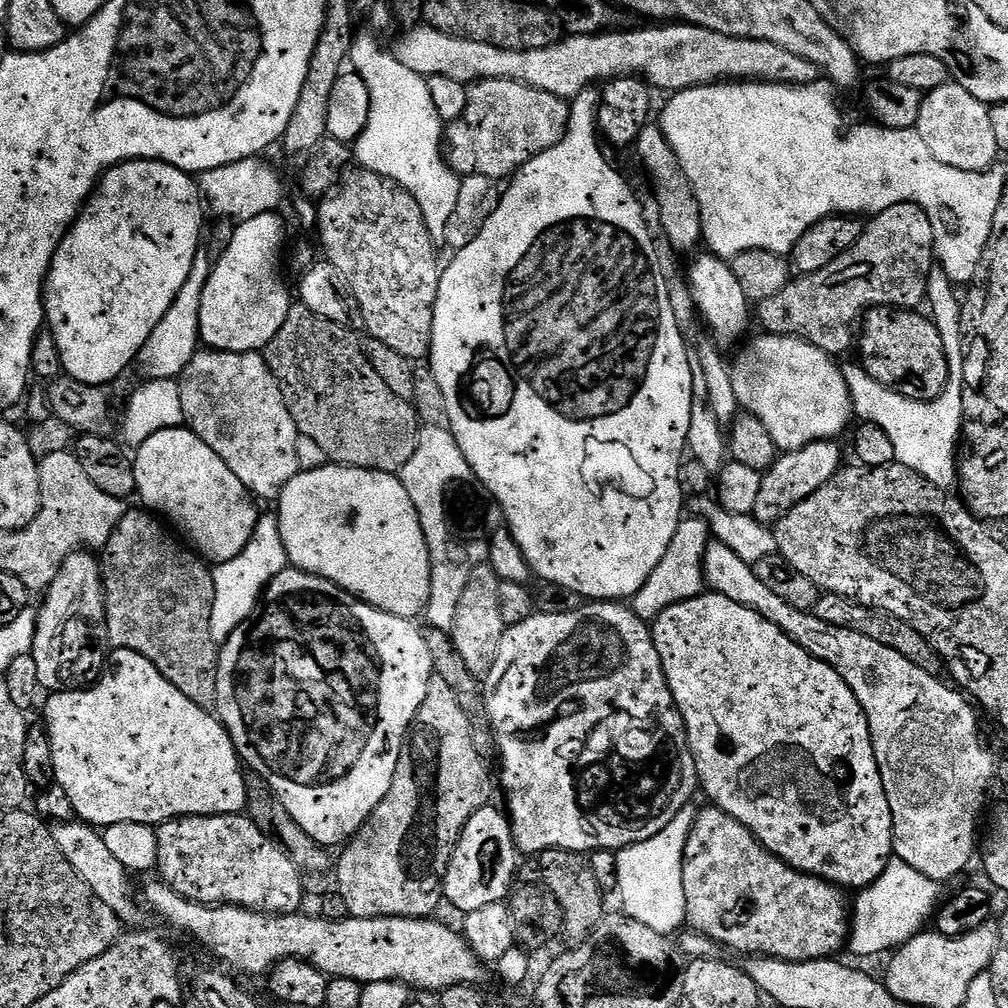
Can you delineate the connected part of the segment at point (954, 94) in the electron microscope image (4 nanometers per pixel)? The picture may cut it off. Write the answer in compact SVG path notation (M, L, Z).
M949 82L925 95L915 129L938 162L946 162L946 166L954 166L958 170L986 172L997 163L998 157L988 110L989 105L974 98L974 94L970 94L963 86Z

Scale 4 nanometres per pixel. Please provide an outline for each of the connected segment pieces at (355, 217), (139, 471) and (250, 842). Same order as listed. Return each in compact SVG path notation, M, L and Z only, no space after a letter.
M359 166L345 171L339 184L319 201L316 210L316 228L324 246L327 263L336 267L346 278L350 290L360 307L360 320L368 327L367 335L378 342L386 342L413 362L429 355L432 350L434 306L442 264L436 261L437 241L430 234L422 218L418 202L400 184L395 184L377 172Z
M190 427L162 430L154 438L146 438L144 445L135 449L134 463L141 505L169 525L177 524L184 531L183 539L209 565L230 562L246 550L258 519L253 497Z
M237 814L234 816L180 816L176 820L168 820L156 828L156 837L158 838L158 862L156 868L160 872L159 879L171 886L178 894L182 894L182 898L193 900L199 904L232 904L236 908L248 908L251 912L266 912L269 916L291 916L301 911L300 903L304 900L304 884L302 873L297 868L295 862L288 857L287 852L280 847L277 841L271 836L262 834L262 830L258 826L254 826L254 822L248 819L247 815Z

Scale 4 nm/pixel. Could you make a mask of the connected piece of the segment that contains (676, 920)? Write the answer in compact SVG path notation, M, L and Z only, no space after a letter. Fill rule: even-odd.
M681 807L680 813L658 834L646 842L638 842L616 853L618 862L618 882L615 891L620 892L624 903L623 915L650 926L658 934L668 936L679 924L686 921L686 898L682 886L682 866L684 865L684 843L692 829L694 812L691 807Z

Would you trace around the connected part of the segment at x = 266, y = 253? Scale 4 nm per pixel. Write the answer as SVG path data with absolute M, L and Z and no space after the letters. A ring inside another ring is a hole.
M279 211L258 214L258 218L239 221L236 233L228 240L220 261L211 265L209 280L202 290L200 339L209 349L220 352L260 352L282 330L290 299L288 288L280 277L280 255L284 252L284 220Z

